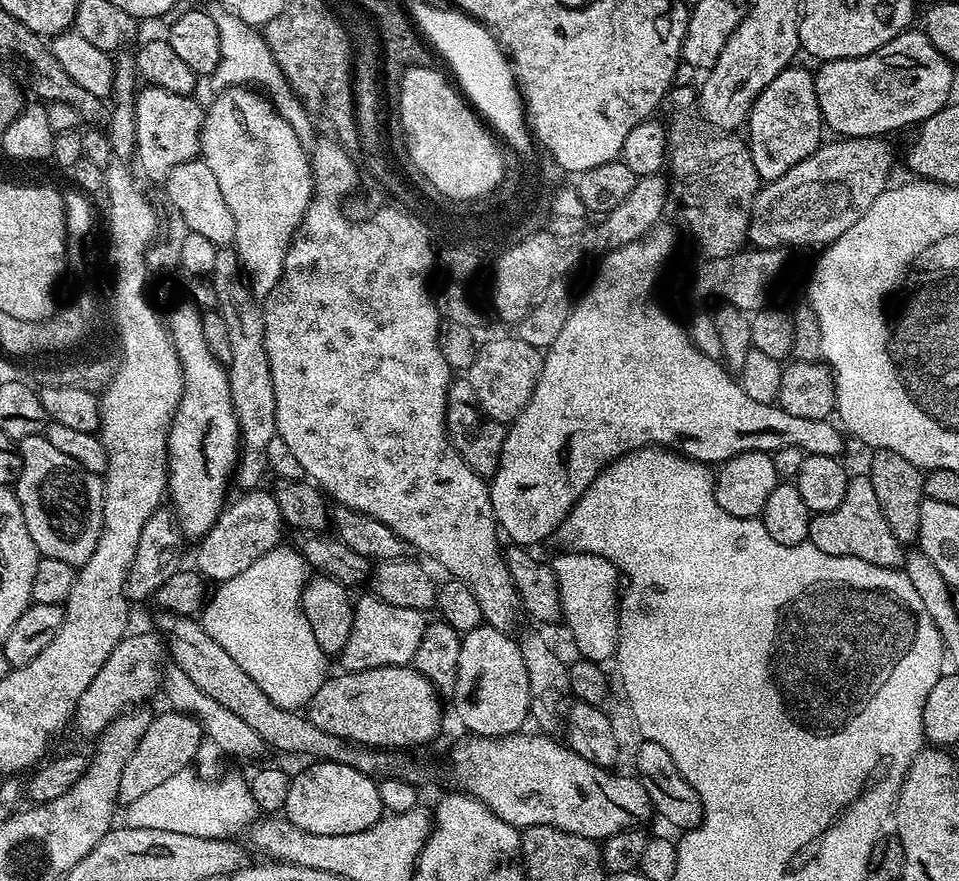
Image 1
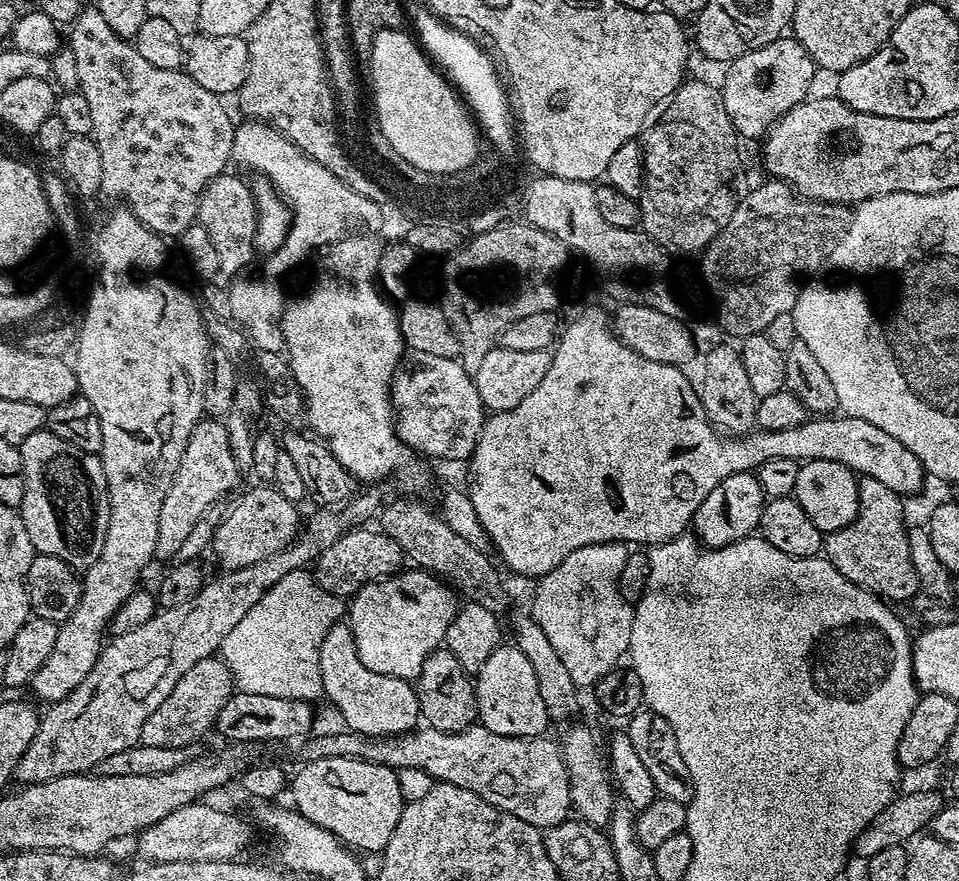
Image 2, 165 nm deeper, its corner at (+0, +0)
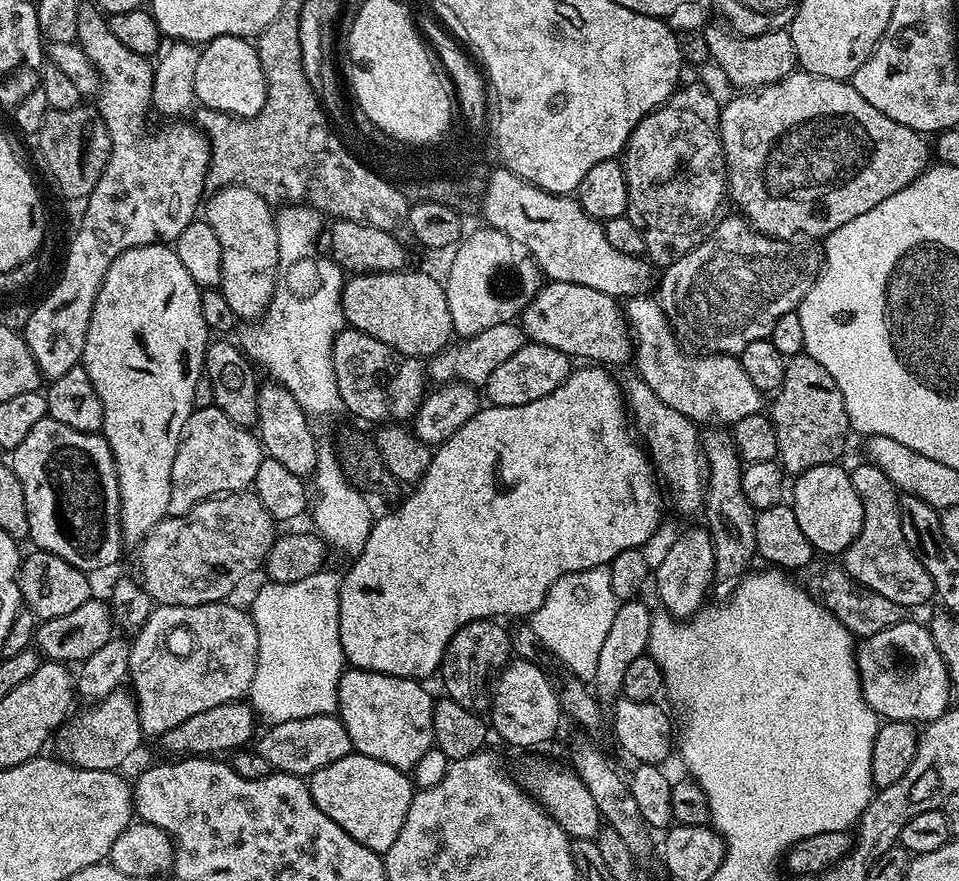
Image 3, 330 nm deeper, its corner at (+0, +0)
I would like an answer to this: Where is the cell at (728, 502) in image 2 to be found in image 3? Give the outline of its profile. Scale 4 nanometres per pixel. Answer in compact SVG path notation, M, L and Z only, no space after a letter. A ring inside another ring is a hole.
M707 527L692 528L684 532L668 548L668 553L654 568L654 584L656 592L664 603L663 611L673 618L691 618L705 607L704 595L708 587L714 584L716 574L716 555L712 545L712 535Z

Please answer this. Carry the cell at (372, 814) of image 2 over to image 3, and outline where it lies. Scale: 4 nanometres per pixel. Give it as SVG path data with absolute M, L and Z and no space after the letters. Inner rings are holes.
M349 754L338 762L330 762L330 766L322 766L307 784L306 792L312 797L315 811L326 814L351 838L379 854L394 846L394 838L398 838L398 830L406 822L406 810L410 810L414 795L407 771L390 766L383 758L359 754Z

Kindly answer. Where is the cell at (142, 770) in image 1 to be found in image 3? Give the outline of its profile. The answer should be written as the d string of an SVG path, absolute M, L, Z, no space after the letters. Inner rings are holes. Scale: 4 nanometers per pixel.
M227 602L193 608L161 604L153 607L148 624L188 624L192 645L185 652L171 652L156 645L156 632L152 626L135 633L128 675L140 731L145 737L159 738L166 730L174 730L174 726L186 722L186 718L202 714L202 710L229 704L232 700L244 700L251 693L258 662L258 630L245 609L235 608Z

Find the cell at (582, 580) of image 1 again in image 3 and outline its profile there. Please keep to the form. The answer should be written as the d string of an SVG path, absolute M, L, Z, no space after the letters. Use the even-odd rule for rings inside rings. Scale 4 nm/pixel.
M607 566L578 570L558 578L558 582L550 586L542 606L538 606L538 610L530 617L530 627L534 634L538 634L538 638L542 638L546 650L550 650L550 654L554 654L556 659L568 667L578 679L592 682L595 681L598 670L598 654L602 654L602 646L610 634L610 626L614 626L617 607L618 601L614 594L614 586L610 584L610 570Z

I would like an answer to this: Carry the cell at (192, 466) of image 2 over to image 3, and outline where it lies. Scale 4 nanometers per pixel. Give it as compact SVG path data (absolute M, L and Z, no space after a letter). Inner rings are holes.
M215 406L193 410L184 427L184 433L178 446L178 454L174 454L168 515L181 516L203 500L211 500L225 494L251 489L256 483L258 466L265 456L266 453L261 445L259 435L252 428L238 426L238 422L226 418L226 414Z

